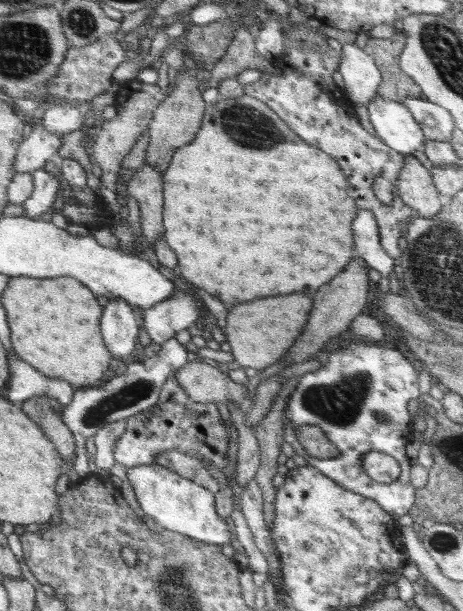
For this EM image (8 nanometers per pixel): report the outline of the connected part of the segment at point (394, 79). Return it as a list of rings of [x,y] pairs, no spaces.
[[[398,31],[388,39],[370,37],[366,46],[363,48],[363,50],[375,61],[381,73],[381,82],[378,86],[377,93],[378,96],[397,102],[401,102],[406,98],[422,97],[422,95],[420,95],[420,89],[422,88],[399,66],[399,57],[403,53],[403,50],[406,49],[406,45],[407,35]]]

